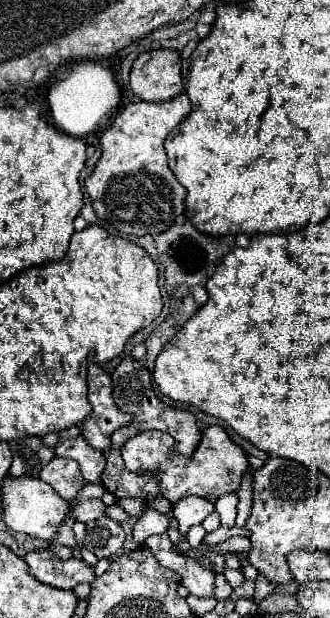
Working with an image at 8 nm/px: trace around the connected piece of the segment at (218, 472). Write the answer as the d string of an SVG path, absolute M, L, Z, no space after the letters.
M218 425L206 427L196 451L188 459L172 453L172 445L174 445L172 439L164 437L164 433L144 431L132 437L132 441L124 445L122 459L126 463L126 469L134 473L154 473L160 481L162 495L170 503L176 503L186 495L218 499L224 493L238 491L242 475L248 469L248 461L246 461L246 453L236 443L230 441L230 437L222 427Z

